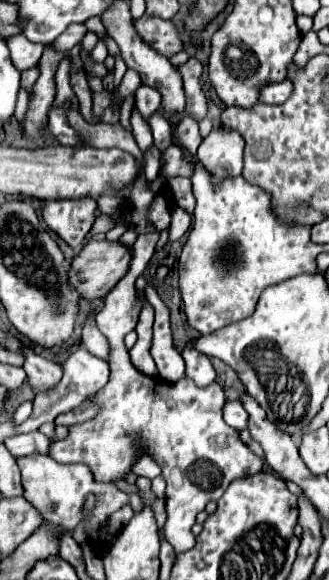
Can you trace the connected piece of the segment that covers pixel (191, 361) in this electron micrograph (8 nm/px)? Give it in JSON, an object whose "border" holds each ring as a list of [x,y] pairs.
{"border":[[[190,337],[182,349],[182,359],[186,363],[186,377],[192,379],[198,387],[206,387],[212,381],[216,381],[216,371],[212,367],[210,357],[194,349],[194,345],[190,345],[194,343],[194,339],[196,337]]]}

